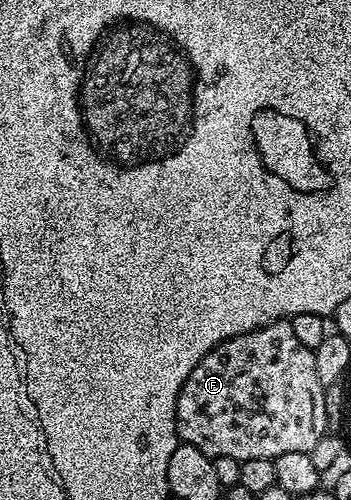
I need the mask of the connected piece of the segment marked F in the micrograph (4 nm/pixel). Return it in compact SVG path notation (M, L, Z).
M289 321L272 323L251 333L224 339L201 358L195 369L191 369L179 393L178 440L195 445L195 449L213 459L274 460L283 453L309 453L327 434L325 426L329 423L329 411L325 408L327 389L319 383L313 352L295 337Z

